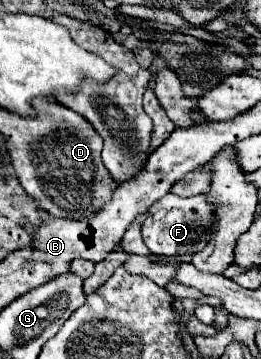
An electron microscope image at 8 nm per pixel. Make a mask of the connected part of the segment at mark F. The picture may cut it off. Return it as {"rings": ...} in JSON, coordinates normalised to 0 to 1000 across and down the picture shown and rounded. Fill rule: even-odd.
{"rings":[[[640,538],[609,560],[594,560],[586,577],[571,582],[563,610],[548,616],[548,632],[540,632],[548,671],[571,688],[571,699],[609,716],[755,705],[801,677],[816,616],[824,616],[824,577],[793,560],[785,543],[709,554],[709,549]]]}

